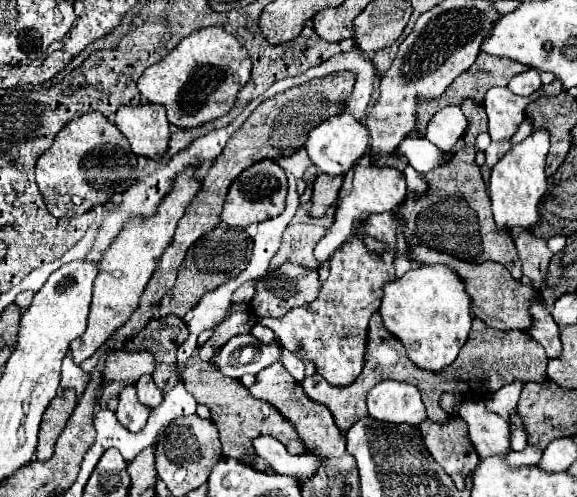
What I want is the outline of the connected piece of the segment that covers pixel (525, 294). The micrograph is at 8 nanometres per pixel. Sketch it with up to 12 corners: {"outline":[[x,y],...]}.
{"outline":[[427,246],[417,264],[459,274],[471,310],[493,328],[529,328],[531,284],[501,264],[471,264]]}

